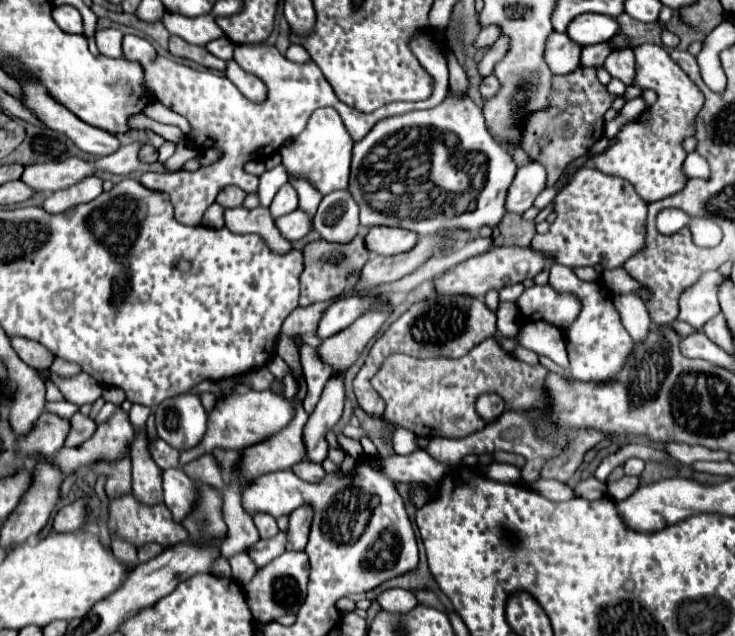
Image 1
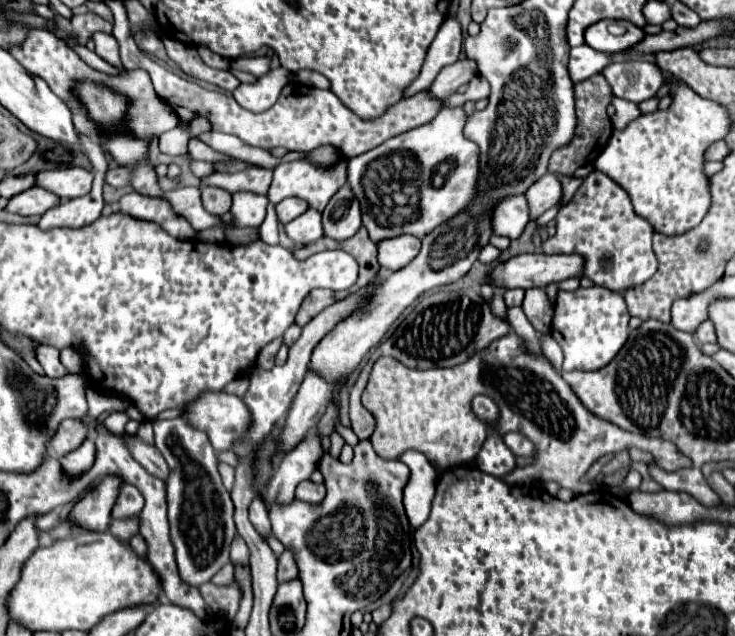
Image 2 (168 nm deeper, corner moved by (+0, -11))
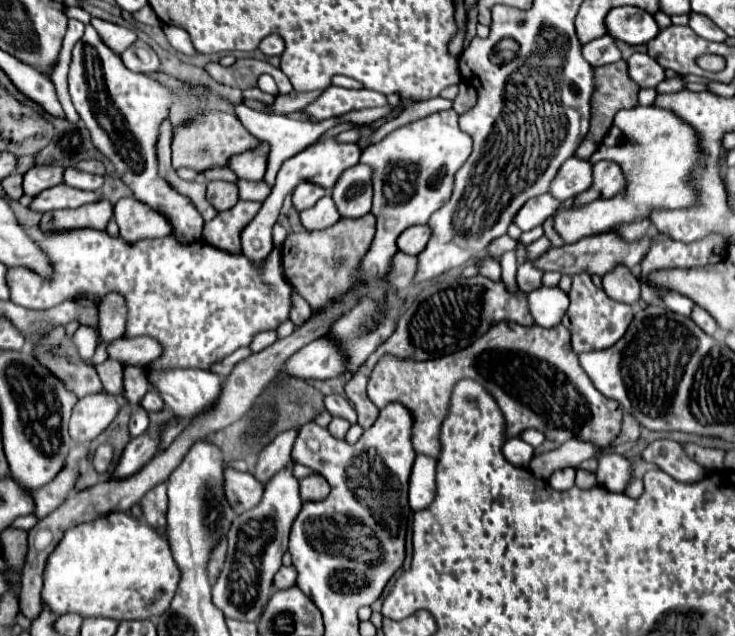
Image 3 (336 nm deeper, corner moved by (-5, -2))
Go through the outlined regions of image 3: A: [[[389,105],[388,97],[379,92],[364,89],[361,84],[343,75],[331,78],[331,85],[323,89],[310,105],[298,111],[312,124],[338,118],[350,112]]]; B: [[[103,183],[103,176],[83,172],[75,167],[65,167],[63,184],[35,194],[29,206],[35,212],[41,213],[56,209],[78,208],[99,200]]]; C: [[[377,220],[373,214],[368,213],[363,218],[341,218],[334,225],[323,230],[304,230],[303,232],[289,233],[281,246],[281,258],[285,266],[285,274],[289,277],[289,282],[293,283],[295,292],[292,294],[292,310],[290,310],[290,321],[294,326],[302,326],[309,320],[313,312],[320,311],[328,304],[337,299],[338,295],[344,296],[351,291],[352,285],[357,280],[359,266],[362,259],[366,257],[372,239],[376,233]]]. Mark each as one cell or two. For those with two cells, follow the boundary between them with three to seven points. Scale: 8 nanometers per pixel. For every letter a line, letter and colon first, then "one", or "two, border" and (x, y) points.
A: two, border (331, 85), (346, 87), (361, 88)
B: two, border (63, 184), (65, 183), (82, 190), (96, 190), (99, 192)
C: two, border (295, 290), (304, 301), (313, 311)

